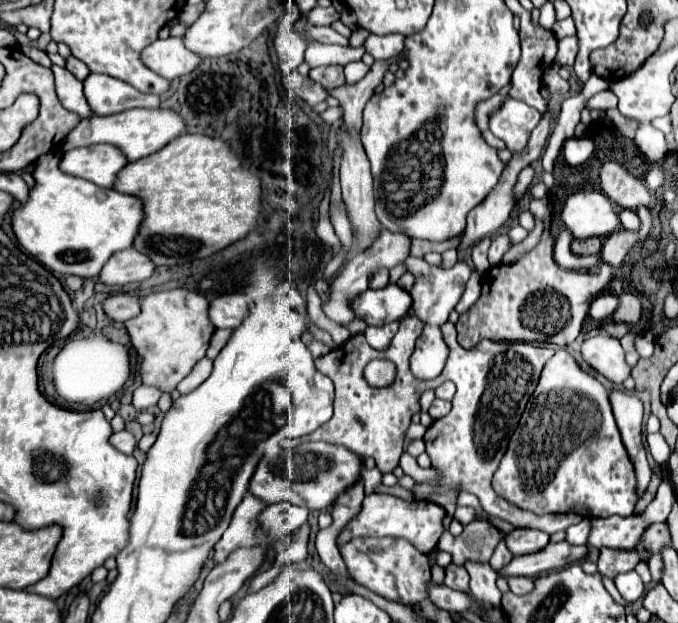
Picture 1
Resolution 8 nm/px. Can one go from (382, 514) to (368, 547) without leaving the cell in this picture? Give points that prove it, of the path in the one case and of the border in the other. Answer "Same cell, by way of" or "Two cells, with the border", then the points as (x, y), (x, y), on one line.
Two cells, with the border (339, 546), (352, 540), (354, 537), (398, 538), (408, 540), (419, 552), (427, 555)

